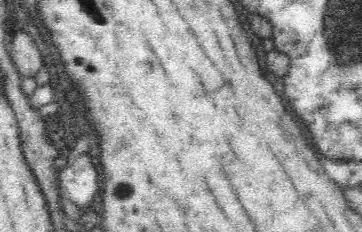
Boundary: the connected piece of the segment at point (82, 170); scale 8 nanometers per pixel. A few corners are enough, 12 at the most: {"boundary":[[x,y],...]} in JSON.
{"boundary":[[88,150],[66,160],[62,193],[84,214],[100,191]]}

